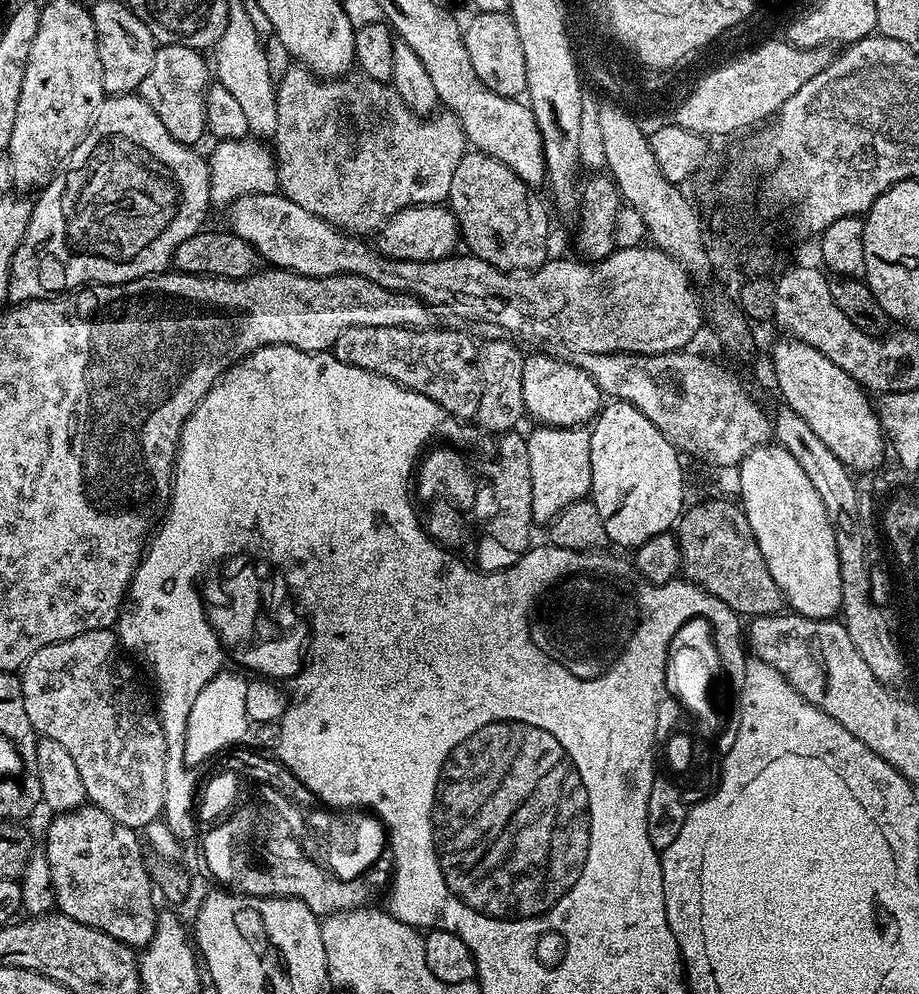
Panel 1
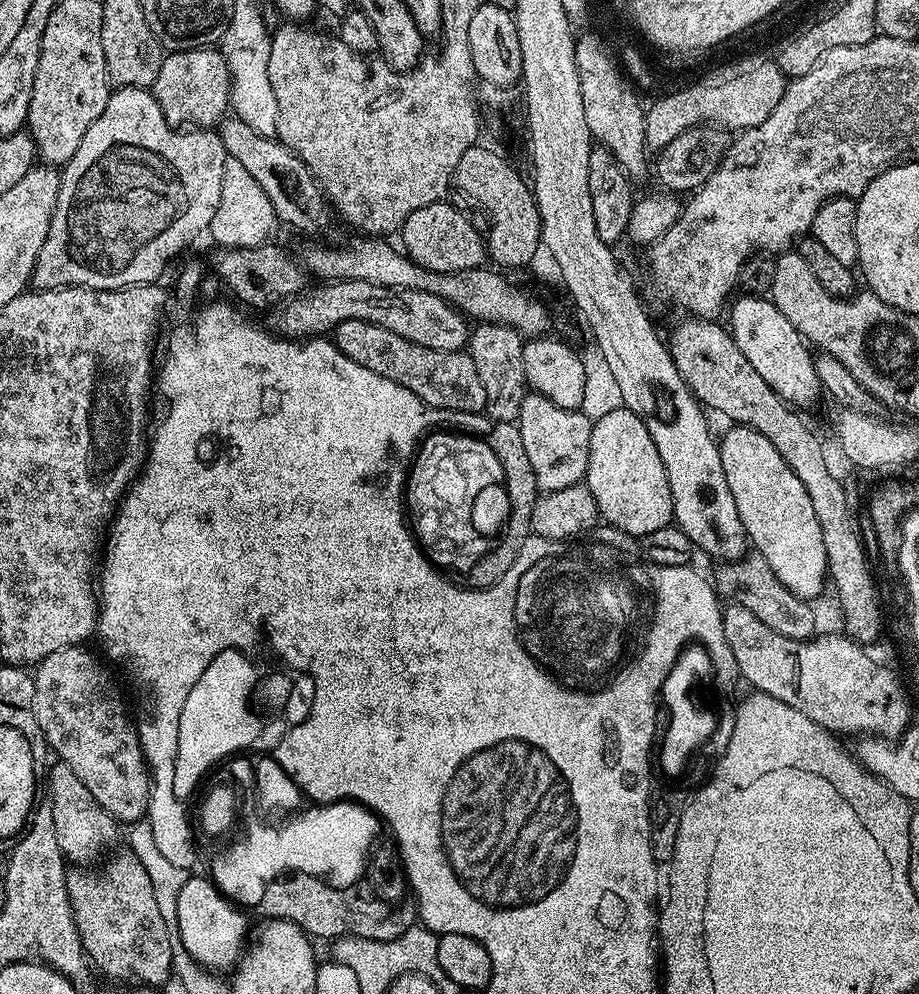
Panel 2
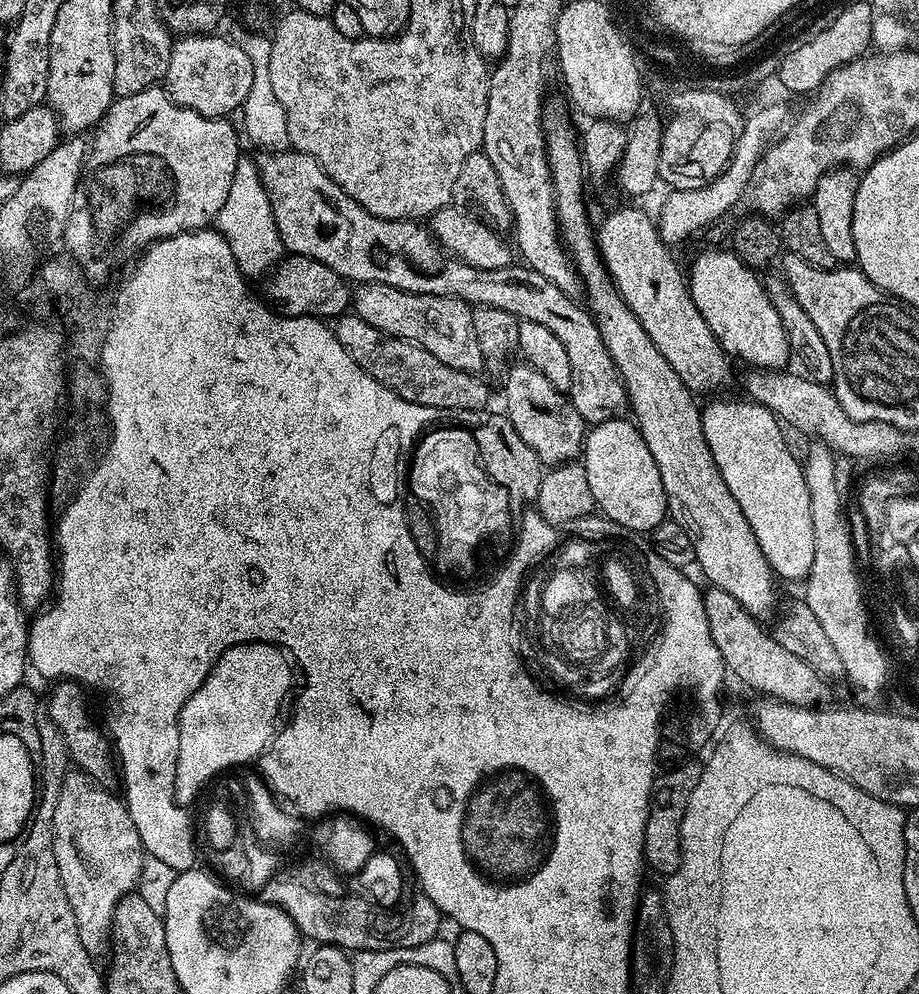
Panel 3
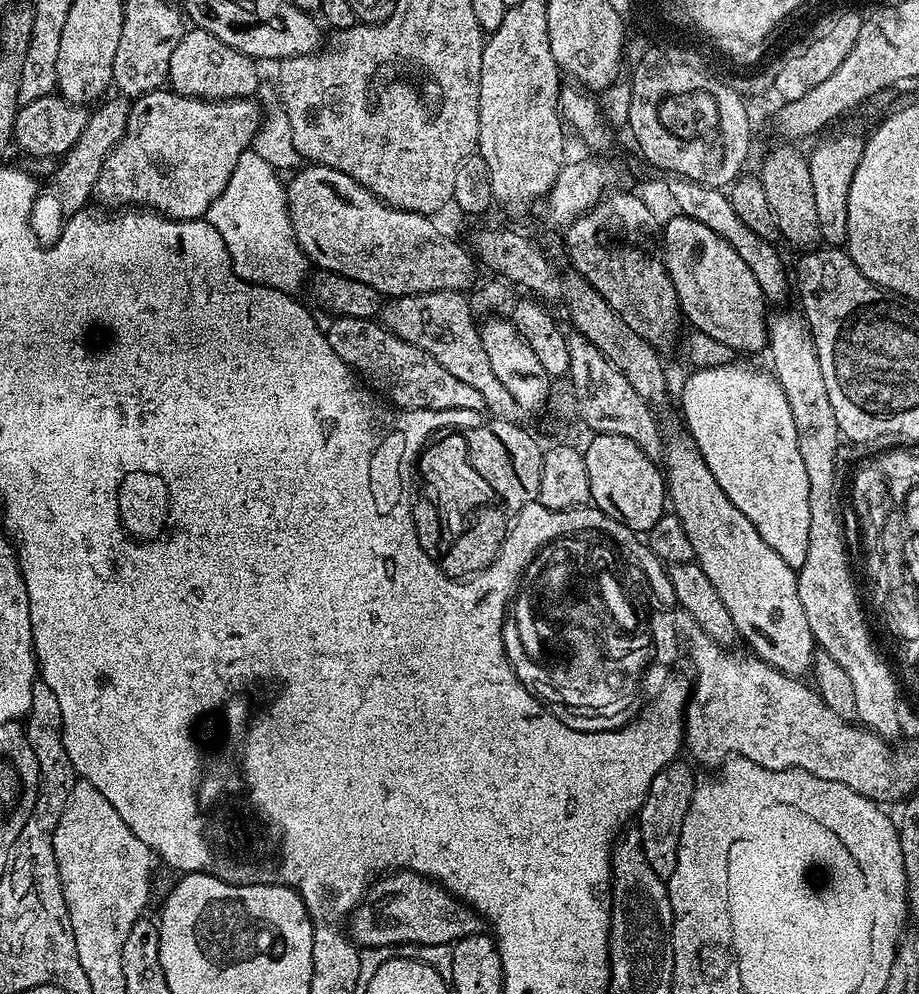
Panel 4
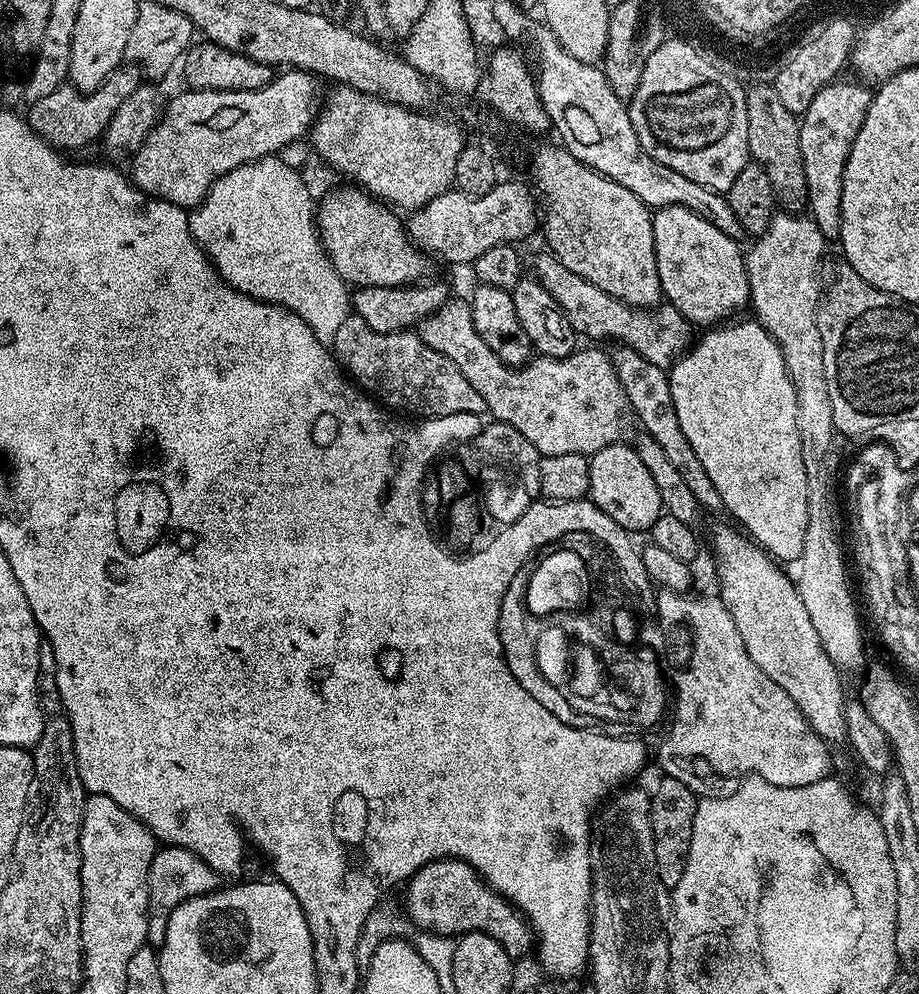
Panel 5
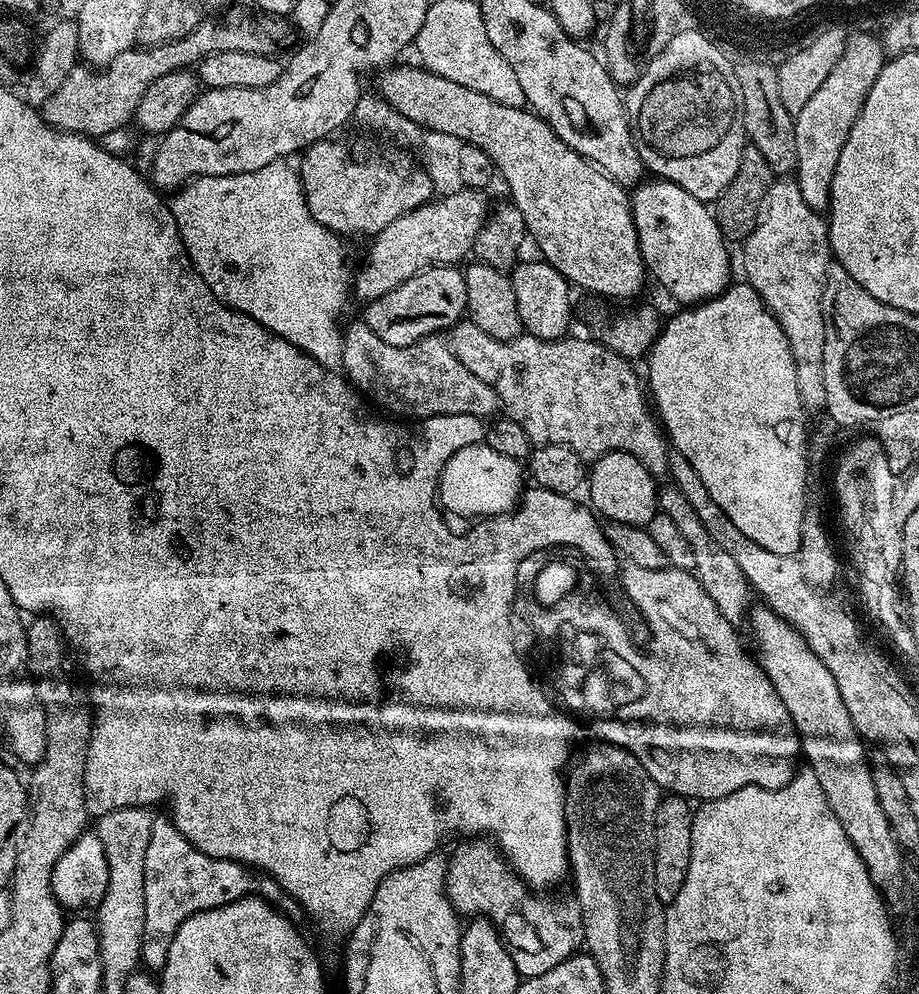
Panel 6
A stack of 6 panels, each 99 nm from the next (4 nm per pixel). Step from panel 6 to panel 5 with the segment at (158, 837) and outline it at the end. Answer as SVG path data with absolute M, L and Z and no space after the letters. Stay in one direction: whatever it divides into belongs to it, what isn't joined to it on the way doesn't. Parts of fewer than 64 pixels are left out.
M171 846L157 847L148 871L148 939L147 943L159 946L166 938L166 926L170 914L182 902L207 892L215 892L221 887L222 877L202 858L190 850Z

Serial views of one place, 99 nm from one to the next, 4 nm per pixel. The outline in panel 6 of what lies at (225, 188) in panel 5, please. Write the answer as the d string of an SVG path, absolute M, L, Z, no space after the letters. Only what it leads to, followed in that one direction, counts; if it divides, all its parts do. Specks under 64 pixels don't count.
M275 160L270 166L262 166L262 170L243 172L242 174L230 174L229 176L197 176L195 180L175 189L167 201L168 208L172 211L174 222L178 226L180 240L184 243L184 249L192 264L196 267L196 273L206 282L206 286L228 308L236 312L246 314L254 318L266 330L270 330L275 336L280 336L286 342L290 342L298 350L302 350L314 362L318 362L323 368L339 369L342 365L342 350L344 349L344 333L340 324L340 311L344 308L348 296L350 300L350 272L344 265L344 248L341 237L329 231L328 228L319 224L310 214L310 206L304 197L304 188L300 185L300 173L291 163L284 160Z

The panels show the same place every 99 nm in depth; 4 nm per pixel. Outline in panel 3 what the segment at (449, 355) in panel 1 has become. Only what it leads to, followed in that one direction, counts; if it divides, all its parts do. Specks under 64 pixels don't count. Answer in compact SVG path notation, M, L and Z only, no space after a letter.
M345 314L335 321L334 331L338 342L382 386L394 390L406 402L414 402L427 408L442 410L470 410L480 414L488 404L488 384L483 375L475 372L454 370L454 366L446 366L446 362L438 362L430 350L422 350L422 346L411 340L400 340L397 336L381 334L370 322L366 322L355 314Z

